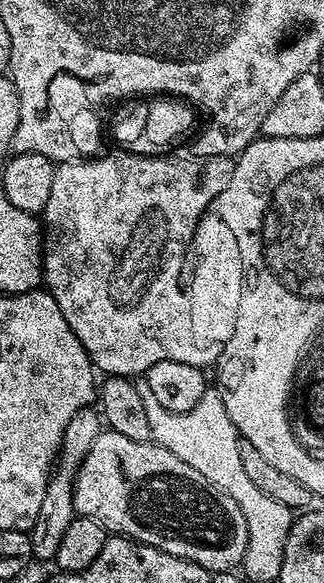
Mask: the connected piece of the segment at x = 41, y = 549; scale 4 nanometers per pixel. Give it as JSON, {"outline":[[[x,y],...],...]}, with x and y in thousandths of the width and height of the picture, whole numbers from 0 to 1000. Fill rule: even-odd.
{"outline":[[[284,698],[241,705],[241,712],[228,712],[228,719],[216,719],[216,726],[204,732],[198,760],[179,779],[179,796],[151,816],[142,846],[130,852],[130,870],[120,871],[117,887],[93,909],[99,954],[114,964],[148,966],[170,957],[179,931],[191,931],[191,918],[204,918],[204,904],[216,904],[222,892],[241,885],[228,870],[235,811],[244,810],[247,796],[265,787],[278,767],[290,767],[290,760],[309,751],[312,741],[312,710]]]}

